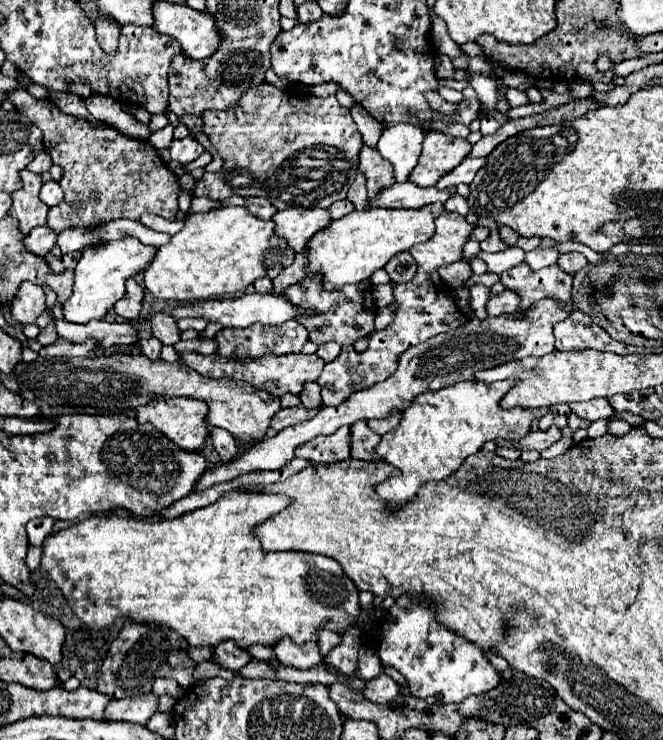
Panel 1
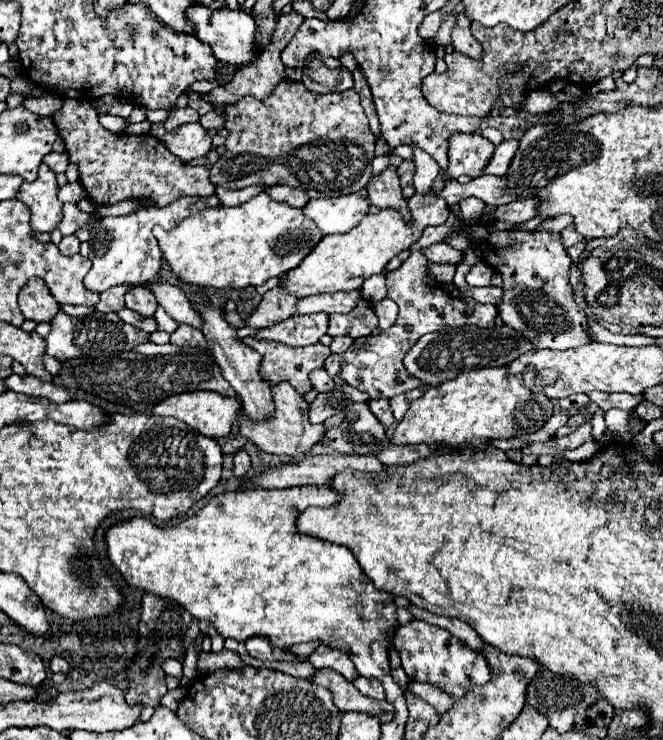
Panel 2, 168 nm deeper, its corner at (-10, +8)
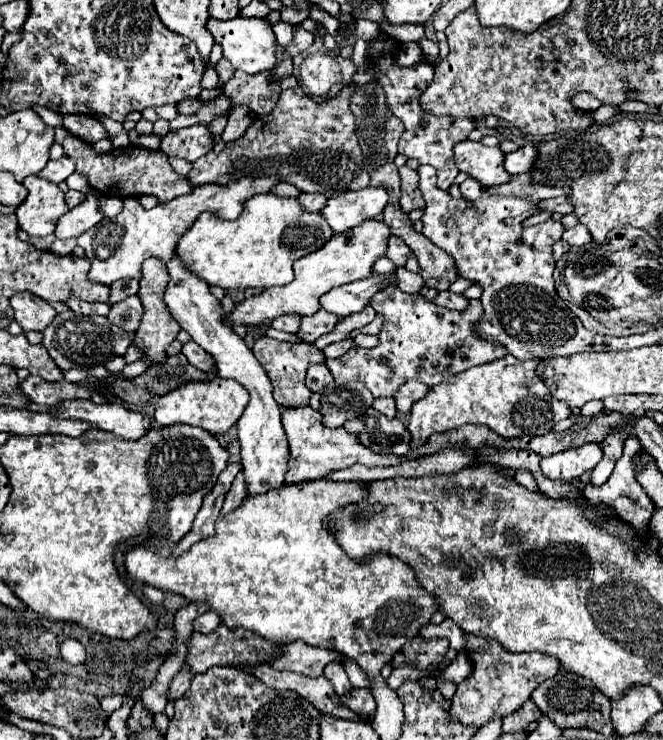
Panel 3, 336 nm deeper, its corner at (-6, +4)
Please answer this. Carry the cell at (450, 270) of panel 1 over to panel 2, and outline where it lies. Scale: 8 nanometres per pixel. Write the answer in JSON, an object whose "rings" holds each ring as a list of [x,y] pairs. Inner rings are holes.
{"rings":[[[436,243],[432,247],[428,247],[424,251],[424,255],[428,257],[428,261],[434,261],[434,263],[450,263],[450,265],[458,265],[464,257],[462,251],[454,249],[452,245],[448,243]]]}

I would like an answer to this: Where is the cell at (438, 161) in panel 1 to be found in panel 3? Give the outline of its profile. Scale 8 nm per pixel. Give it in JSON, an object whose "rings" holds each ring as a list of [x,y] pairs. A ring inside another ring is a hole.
{"rings":[[[462,141],[454,149],[456,165],[482,185],[502,185],[512,181],[512,175],[504,169],[504,153],[500,147],[484,147],[482,143]]]}

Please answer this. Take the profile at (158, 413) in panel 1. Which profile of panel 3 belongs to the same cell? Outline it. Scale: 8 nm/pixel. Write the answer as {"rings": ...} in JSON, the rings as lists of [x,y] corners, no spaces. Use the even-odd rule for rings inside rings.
{"rings":[[[212,375],[210,379],[190,381],[190,383],[178,387],[174,391],[162,395],[160,401],[156,403],[154,421],[160,427],[186,423],[186,425],[202,427],[212,435],[222,435],[222,433],[228,433],[228,429],[232,425],[236,425],[236,421],[244,413],[246,405],[248,405],[248,391],[240,383],[236,383],[232,379],[220,379],[220,377]]]}

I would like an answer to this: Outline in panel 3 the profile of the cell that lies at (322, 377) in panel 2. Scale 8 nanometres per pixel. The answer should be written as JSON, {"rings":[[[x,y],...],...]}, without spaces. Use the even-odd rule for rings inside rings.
{"rings":[[[316,363],[308,367],[308,375],[306,375],[306,387],[312,393],[322,393],[328,385],[332,385],[334,379],[326,367],[326,363]]]}

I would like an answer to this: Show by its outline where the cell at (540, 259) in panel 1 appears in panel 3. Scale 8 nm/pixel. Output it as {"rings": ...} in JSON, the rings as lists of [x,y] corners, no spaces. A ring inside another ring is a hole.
{"rings":[[[578,223],[576,227],[566,229],[566,231],[564,231],[564,235],[562,235],[562,239],[564,239],[566,243],[570,243],[570,245],[580,247],[580,245],[590,243],[590,241],[592,241],[592,235],[590,235],[590,231],[588,231],[582,223]]]}

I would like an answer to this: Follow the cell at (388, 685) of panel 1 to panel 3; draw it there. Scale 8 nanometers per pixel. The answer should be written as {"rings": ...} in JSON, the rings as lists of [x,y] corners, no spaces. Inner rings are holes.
{"rings":[[[352,689],[352,693],[348,693],[348,697],[342,697],[342,703],[354,711],[362,721],[372,721],[374,711],[376,711],[376,701],[370,693],[370,689]]]}

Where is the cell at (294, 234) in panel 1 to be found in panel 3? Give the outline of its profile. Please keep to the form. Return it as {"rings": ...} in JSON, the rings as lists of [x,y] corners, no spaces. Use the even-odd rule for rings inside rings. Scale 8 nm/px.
{"rings":[[[362,187],[358,191],[348,191],[338,197],[328,199],[328,205],[322,209],[322,215],[326,217],[328,225],[336,233],[342,233],[342,231],[354,229],[356,225],[360,225],[366,219],[374,219],[376,215],[380,215],[384,211],[386,205],[388,205],[388,191],[384,187]]]}

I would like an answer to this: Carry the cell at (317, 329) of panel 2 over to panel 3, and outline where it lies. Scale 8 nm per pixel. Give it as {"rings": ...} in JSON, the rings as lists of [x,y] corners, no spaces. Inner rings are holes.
{"rings":[[[320,309],[316,311],[314,315],[308,315],[302,319],[302,325],[300,325],[300,331],[298,335],[306,341],[306,343],[314,343],[318,337],[334,331],[338,323],[338,317],[326,309]]]}

